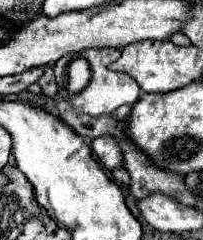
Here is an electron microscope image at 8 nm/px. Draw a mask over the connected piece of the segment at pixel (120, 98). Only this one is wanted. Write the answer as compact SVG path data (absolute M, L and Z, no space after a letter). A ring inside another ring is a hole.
M85 49L81 53L69 53L65 57L61 57L55 63L55 77L57 77L57 93L61 95L61 99L67 99L71 103L71 107L81 109L83 113L91 115L91 117L101 117L101 115L109 115L111 111L115 111L121 105L133 105L139 97L141 97L141 89L137 85L137 81L133 81L133 77L129 77L127 73L113 73L107 69L109 63L113 63L119 57L121 51L117 49ZM77 57L83 57L89 61L91 67L91 81L89 85L81 91L81 93L69 93L67 91L67 81L69 81L69 63Z

